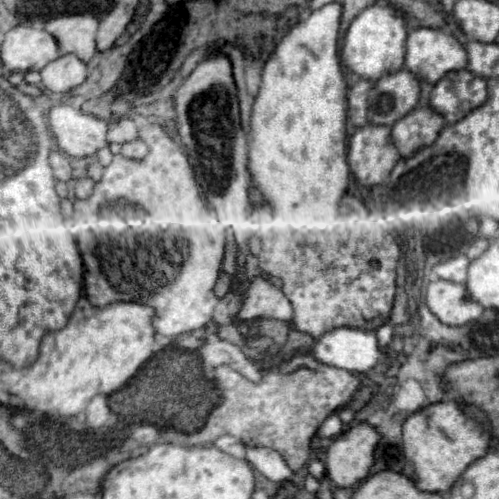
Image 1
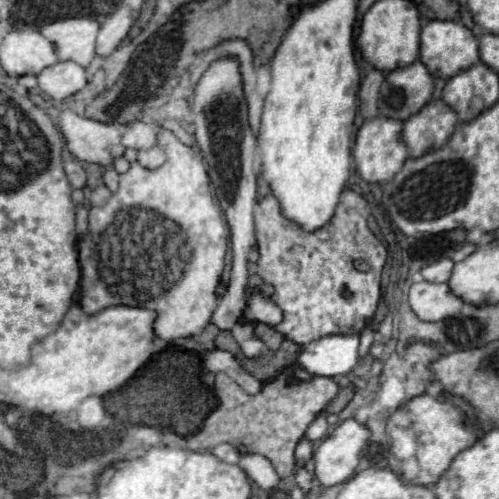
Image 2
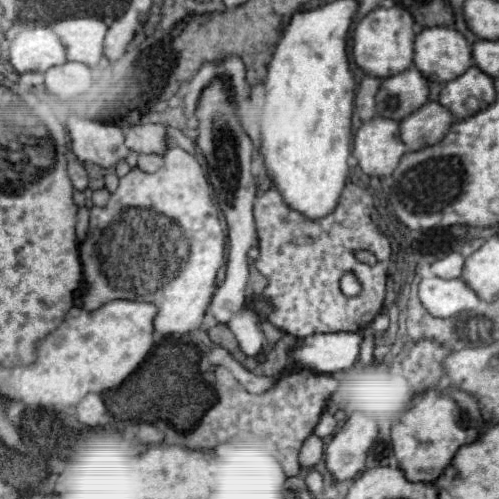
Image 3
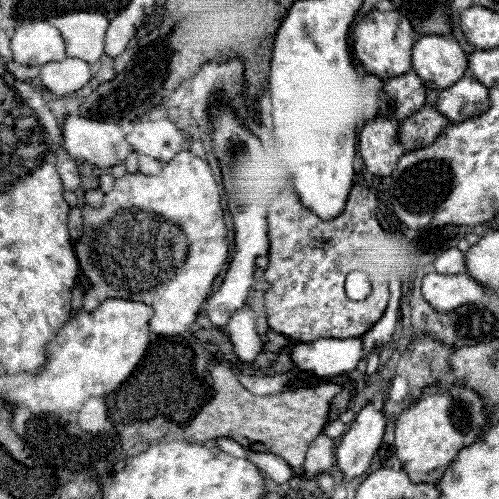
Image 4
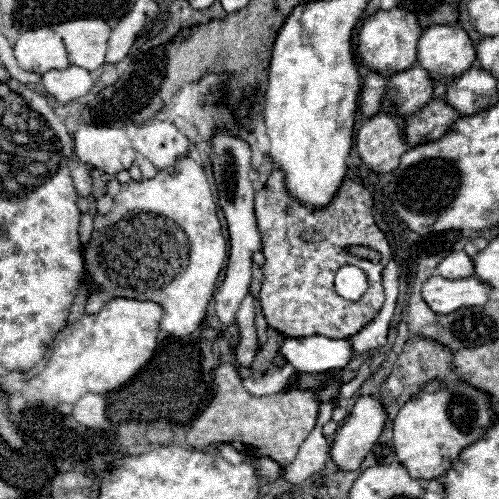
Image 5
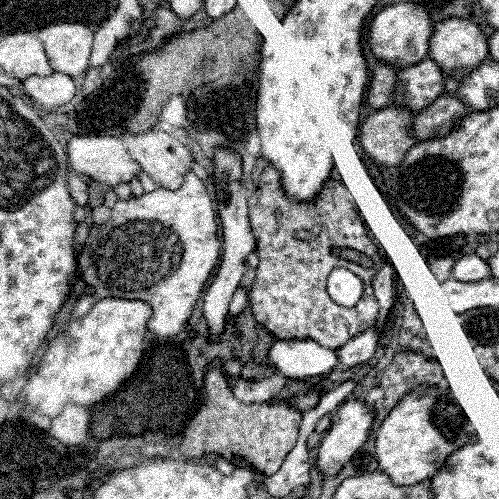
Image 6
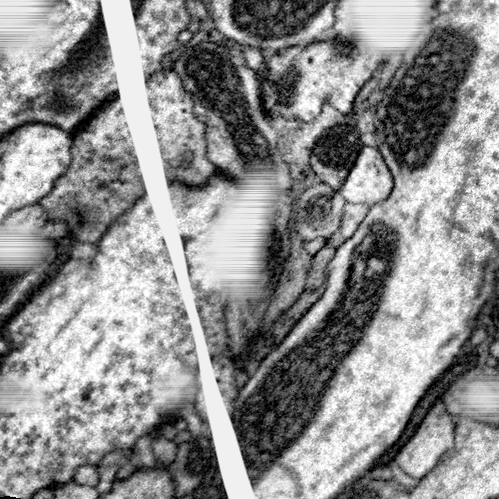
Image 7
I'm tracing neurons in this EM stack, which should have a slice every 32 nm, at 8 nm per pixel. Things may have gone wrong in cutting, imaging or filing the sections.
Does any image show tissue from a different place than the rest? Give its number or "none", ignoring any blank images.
7

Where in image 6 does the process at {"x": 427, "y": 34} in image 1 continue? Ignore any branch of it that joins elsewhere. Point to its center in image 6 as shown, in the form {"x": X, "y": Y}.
{"x": 458, "y": 46}

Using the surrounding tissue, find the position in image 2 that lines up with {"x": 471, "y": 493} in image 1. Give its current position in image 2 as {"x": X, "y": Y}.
{"x": 456, "y": 486}

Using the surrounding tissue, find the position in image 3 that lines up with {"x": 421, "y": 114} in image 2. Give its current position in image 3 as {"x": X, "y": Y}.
{"x": 415, "y": 115}

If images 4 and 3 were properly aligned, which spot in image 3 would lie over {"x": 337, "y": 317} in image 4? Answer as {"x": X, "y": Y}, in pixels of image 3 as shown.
{"x": 329, "y": 314}

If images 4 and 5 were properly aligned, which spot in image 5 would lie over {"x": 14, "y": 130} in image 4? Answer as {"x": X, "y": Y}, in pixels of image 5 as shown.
{"x": 24, "y": 136}

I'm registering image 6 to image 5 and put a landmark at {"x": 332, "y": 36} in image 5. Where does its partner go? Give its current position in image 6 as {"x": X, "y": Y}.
{"x": 338, "y": 29}

